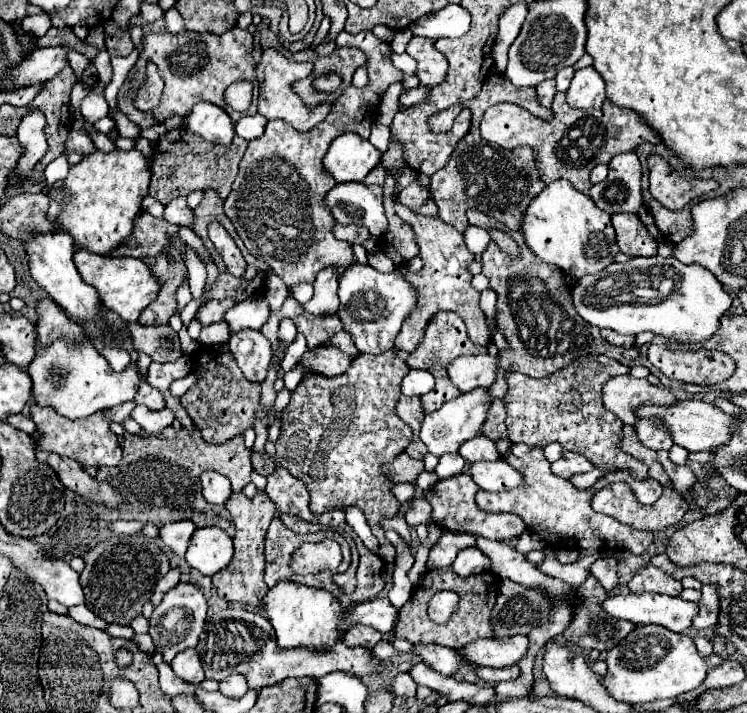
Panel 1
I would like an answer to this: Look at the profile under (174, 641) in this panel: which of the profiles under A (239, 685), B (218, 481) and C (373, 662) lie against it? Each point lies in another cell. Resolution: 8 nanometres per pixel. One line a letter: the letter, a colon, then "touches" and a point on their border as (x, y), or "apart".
A: apart
B: apart
C: touches (200, 632)

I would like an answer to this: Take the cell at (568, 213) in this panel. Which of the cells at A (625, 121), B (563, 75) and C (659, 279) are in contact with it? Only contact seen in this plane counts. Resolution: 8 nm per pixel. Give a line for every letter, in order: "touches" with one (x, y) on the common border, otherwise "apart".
A: touches (570, 183)
B: apart
C: touches (595, 271)

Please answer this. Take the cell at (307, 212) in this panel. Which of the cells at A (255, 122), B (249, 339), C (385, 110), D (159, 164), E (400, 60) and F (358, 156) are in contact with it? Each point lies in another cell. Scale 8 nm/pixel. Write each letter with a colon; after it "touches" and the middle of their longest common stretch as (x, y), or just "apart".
A: touches (262, 132)
B: apart
C: touches (381, 97)
D: touches (237, 171)
E: touches (394, 65)
F: touches (341, 135)

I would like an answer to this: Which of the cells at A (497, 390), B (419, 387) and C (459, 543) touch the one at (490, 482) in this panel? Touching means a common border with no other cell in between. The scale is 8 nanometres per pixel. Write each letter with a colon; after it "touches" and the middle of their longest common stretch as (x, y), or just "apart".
A: apart
B: apart
C: apart

